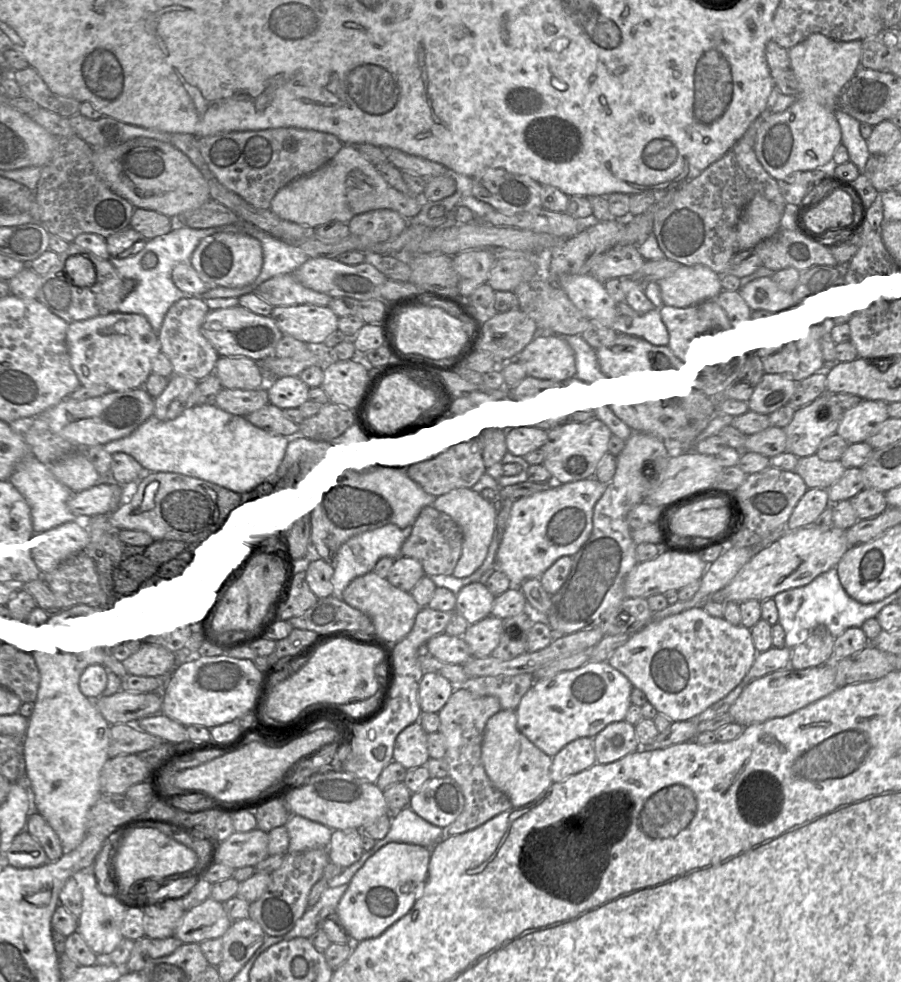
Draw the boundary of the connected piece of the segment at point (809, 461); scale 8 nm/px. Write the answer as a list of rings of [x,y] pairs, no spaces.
[[[816,452],[799,454],[795,461],[795,471],[808,488],[827,489],[842,477],[845,469],[838,457],[824,457]]]

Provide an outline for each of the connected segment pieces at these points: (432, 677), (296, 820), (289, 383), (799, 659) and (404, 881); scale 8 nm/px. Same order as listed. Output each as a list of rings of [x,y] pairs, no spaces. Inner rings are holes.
[[[424,671],[419,683],[418,698],[422,712],[436,712],[446,704],[455,685],[444,676]]]
[[[292,815],[284,825],[289,834],[288,853],[328,848],[331,828],[300,815]]]
[[[299,376],[274,378],[263,388],[266,388],[268,393],[269,404],[281,410],[299,409],[309,400],[310,388]]]
[[[815,627],[803,643],[792,649],[789,667],[803,670],[825,664],[833,656],[835,641],[828,627]]]
[[[389,842],[355,873],[336,910],[351,937],[351,944],[380,936],[412,909],[420,891],[406,891],[406,886],[416,883],[422,894],[428,877],[430,852],[431,848],[417,844]]]

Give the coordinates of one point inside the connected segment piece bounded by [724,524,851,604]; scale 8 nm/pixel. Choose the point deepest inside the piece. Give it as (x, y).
(798, 557)

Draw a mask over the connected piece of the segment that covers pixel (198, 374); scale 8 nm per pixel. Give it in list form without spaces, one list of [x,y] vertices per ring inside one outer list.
[[[189,296],[175,302],[166,313],[158,337],[161,352],[170,360],[175,375],[188,376],[201,381],[214,373],[220,356],[201,332],[209,311],[208,305],[201,296]]]

